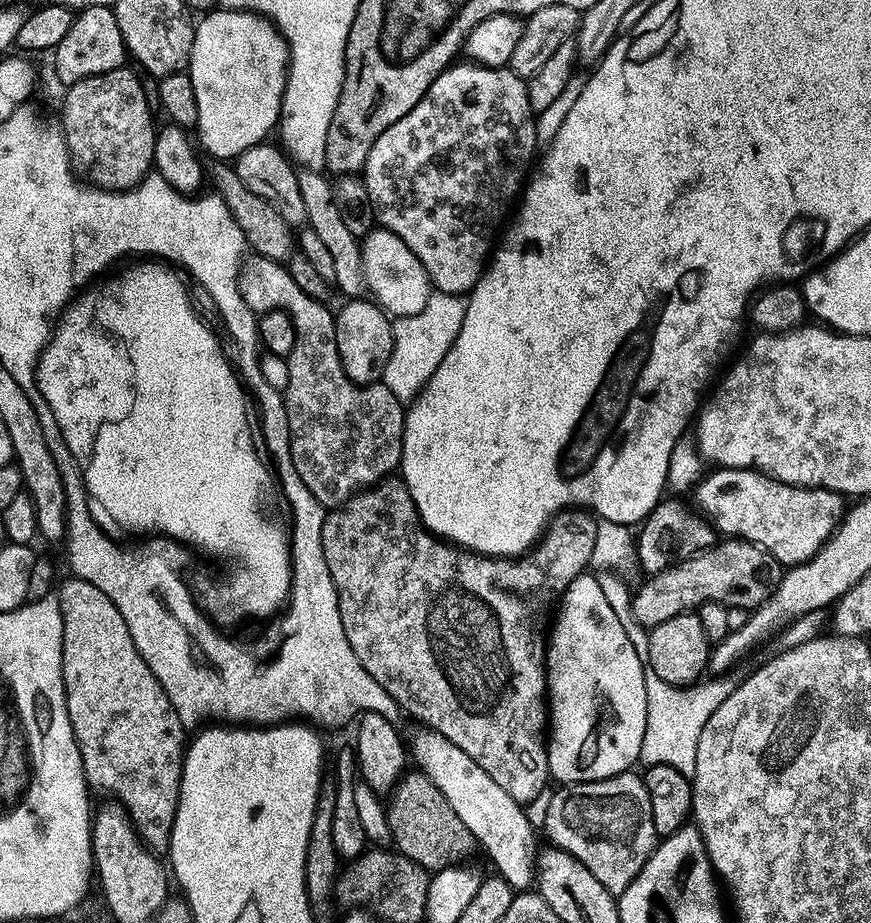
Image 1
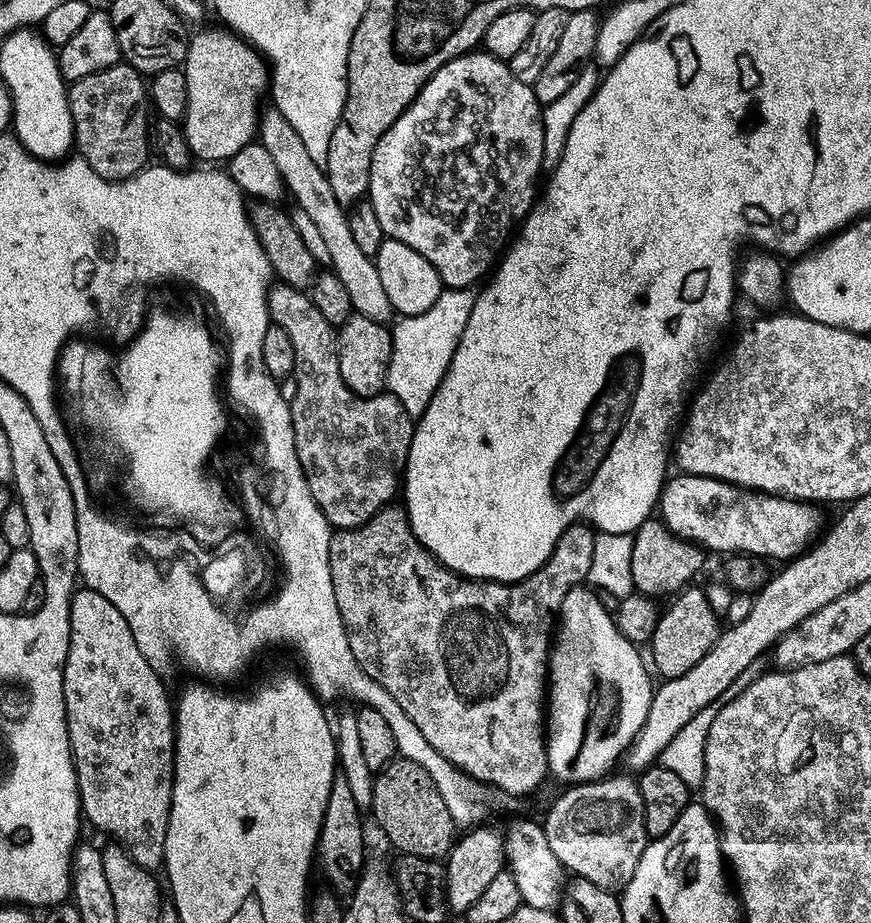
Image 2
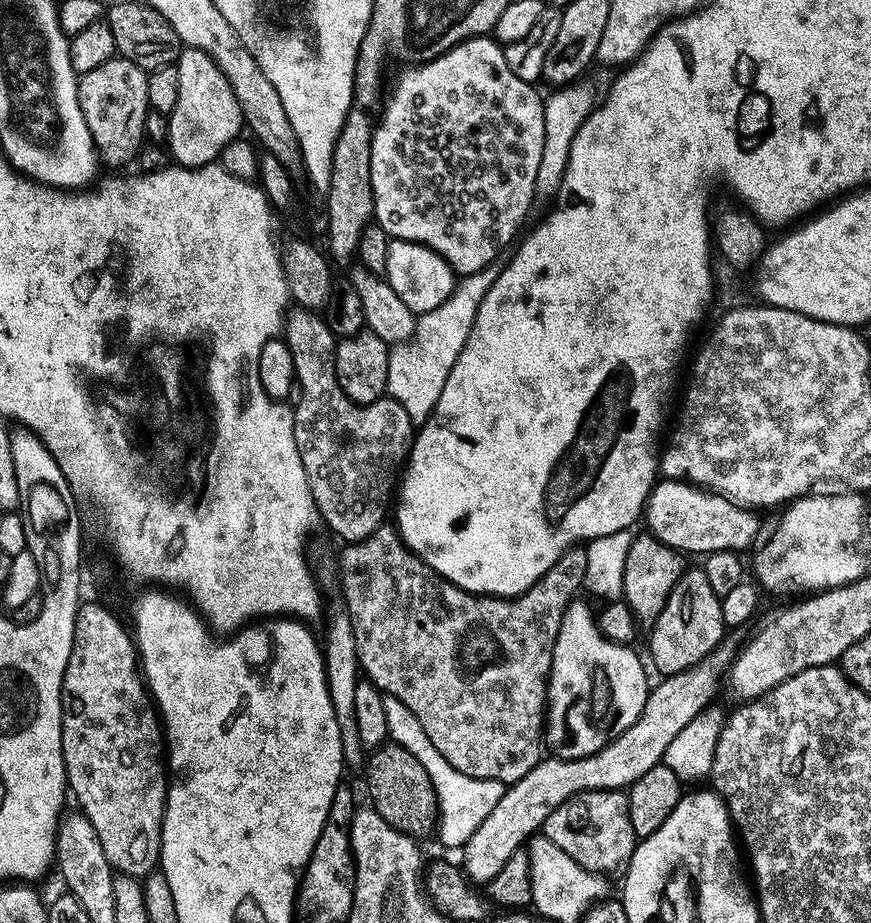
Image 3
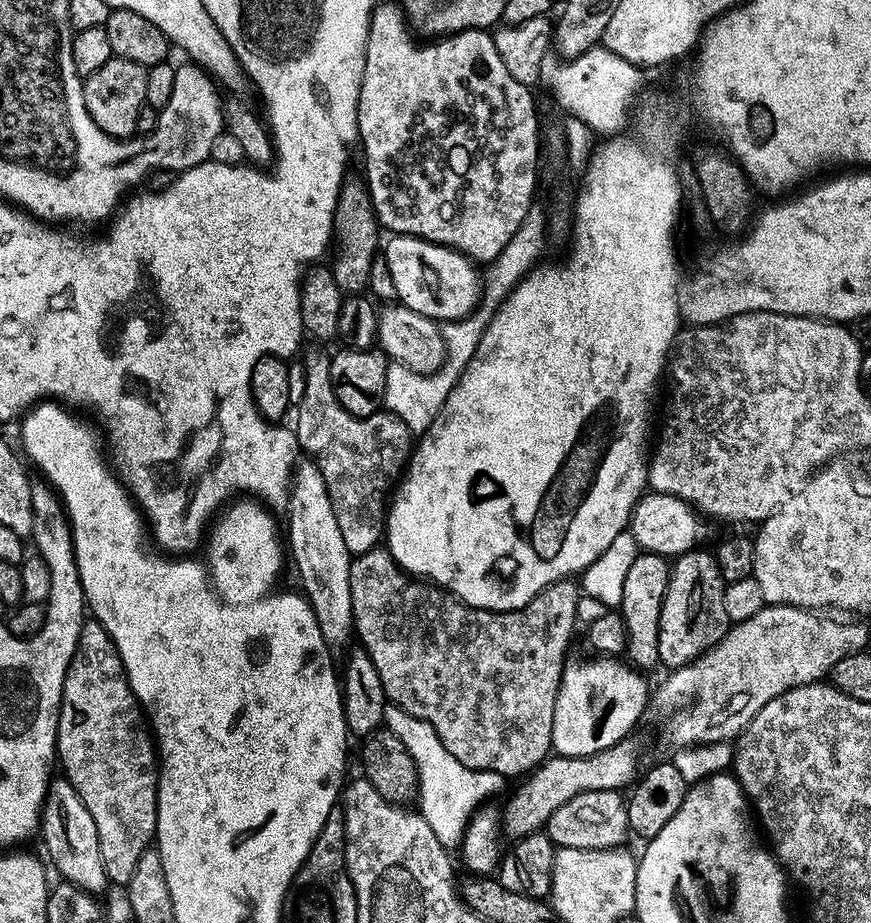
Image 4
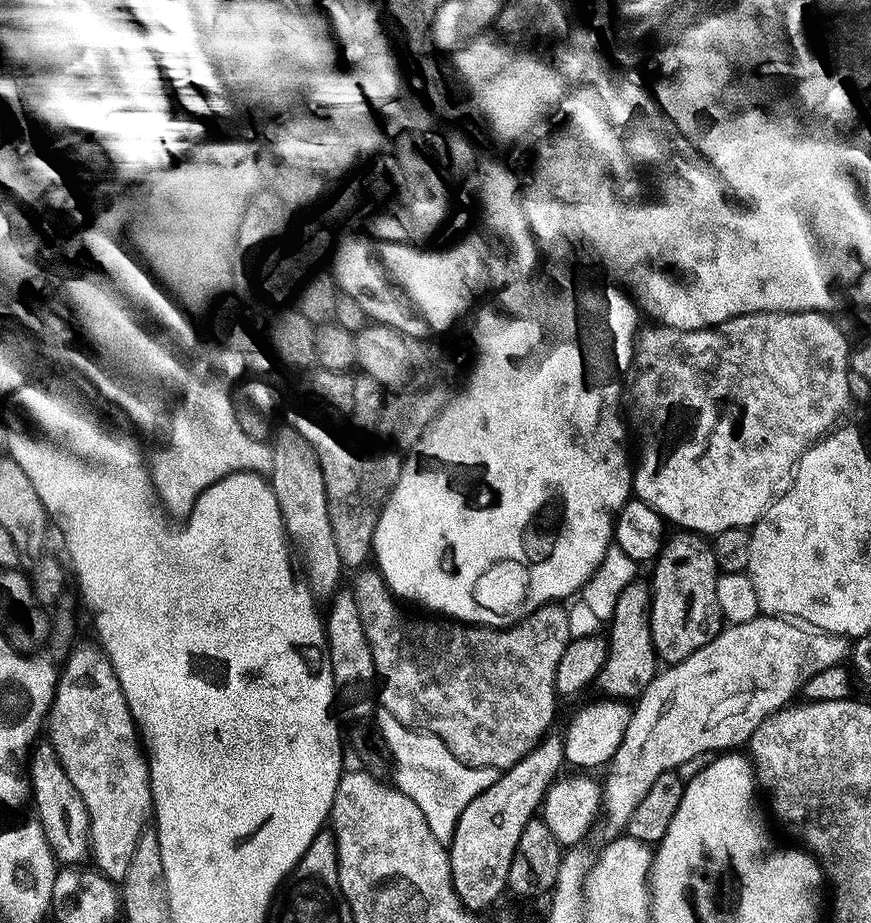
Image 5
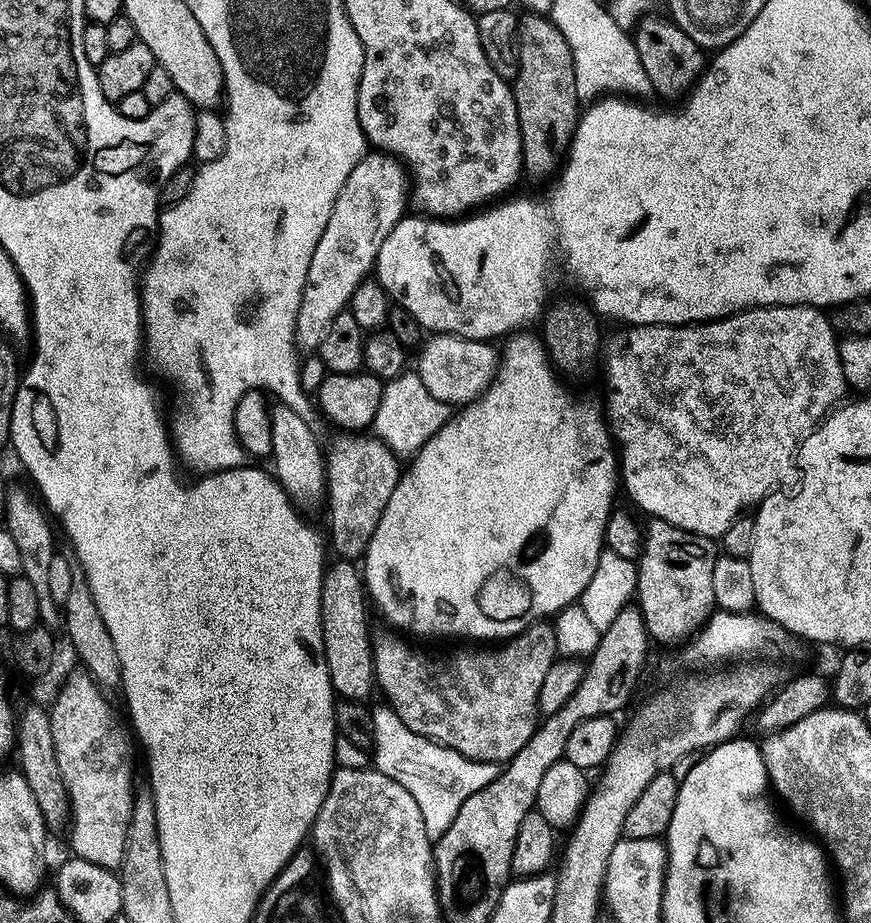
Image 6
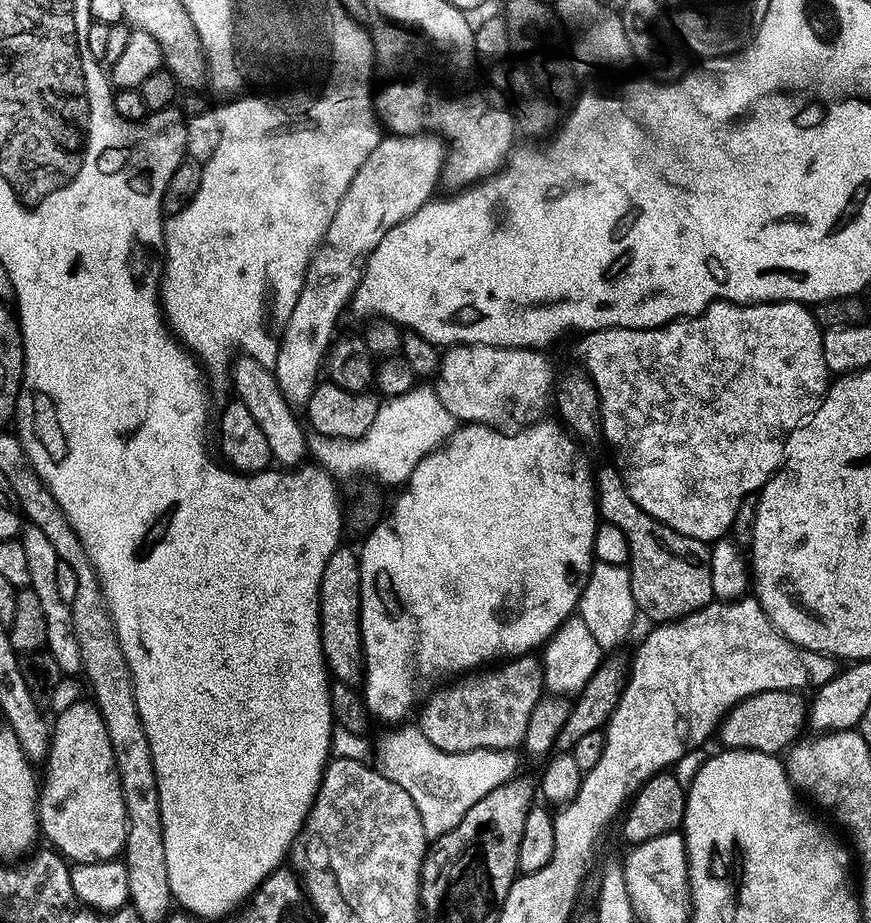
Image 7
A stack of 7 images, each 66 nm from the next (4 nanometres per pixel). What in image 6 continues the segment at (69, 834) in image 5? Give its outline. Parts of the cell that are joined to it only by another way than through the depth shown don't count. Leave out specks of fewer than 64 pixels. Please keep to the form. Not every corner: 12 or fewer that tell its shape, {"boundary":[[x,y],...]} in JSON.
{"boundary":[[19,709],[15,755],[49,829],[70,820],[45,709]]}

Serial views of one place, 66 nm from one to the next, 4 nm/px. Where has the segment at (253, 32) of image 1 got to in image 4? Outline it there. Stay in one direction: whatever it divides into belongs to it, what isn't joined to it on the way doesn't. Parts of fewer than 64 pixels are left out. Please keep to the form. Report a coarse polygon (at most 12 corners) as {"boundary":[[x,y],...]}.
{"boundary":[[176,68],[174,94],[154,127],[169,173],[197,168],[225,131],[212,77]]}

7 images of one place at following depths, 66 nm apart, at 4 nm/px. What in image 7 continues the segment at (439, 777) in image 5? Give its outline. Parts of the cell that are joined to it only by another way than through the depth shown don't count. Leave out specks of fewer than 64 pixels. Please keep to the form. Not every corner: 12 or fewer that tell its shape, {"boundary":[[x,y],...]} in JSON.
{"boundary":[[393,727],[374,764],[428,838],[517,775],[515,751],[443,752]]}

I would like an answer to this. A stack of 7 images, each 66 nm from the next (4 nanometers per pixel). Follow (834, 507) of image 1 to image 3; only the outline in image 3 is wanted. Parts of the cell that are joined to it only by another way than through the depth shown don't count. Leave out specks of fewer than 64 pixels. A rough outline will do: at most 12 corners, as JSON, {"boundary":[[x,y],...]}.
{"boundary":[[664,478],[642,520],[678,552],[753,547],[753,509]]}

